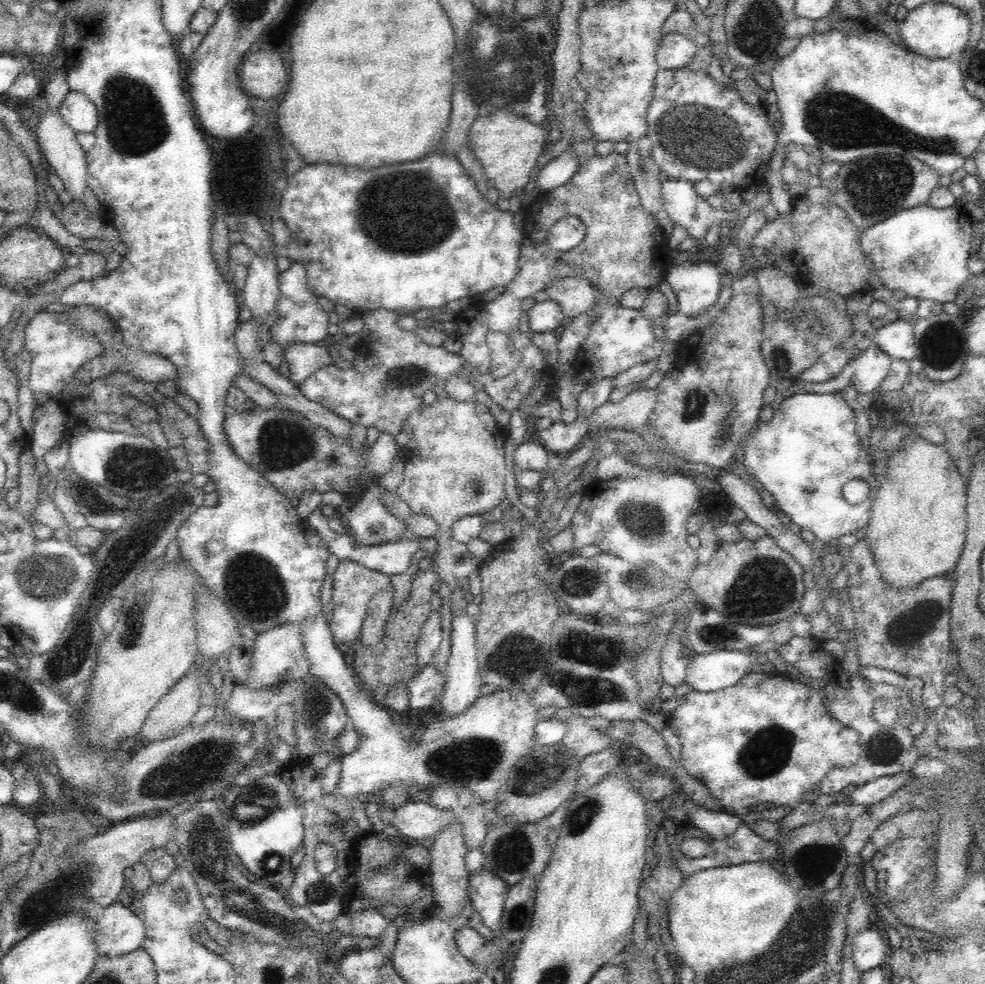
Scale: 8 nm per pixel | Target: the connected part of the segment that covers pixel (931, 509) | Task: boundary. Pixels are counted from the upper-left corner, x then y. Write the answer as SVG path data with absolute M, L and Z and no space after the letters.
M930 441L894 449L886 462L888 470L862 534L883 582L894 590L906 590L954 570L965 545L967 486L948 451Z

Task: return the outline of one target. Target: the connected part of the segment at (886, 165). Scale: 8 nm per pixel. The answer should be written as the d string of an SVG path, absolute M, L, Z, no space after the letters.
M868 154L840 166L840 172L834 179L834 190L830 192L830 205L842 208L848 219L862 232L886 220L890 214L925 206L932 192L940 186L940 178L938 172L912 156Z

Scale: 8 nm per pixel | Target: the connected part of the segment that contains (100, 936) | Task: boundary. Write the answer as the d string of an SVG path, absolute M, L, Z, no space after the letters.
M116 899L95 919L93 940L98 955L128 954L142 947L144 939L143 920L129 910L127 902L118 902Z

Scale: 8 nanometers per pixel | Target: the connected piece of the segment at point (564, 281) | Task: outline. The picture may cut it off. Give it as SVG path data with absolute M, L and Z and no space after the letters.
M578 274L558 278L545 289L548 299L558 303L564 313L564 326L568 326L571 319L586 312L596 302L596 289L590 280Z

